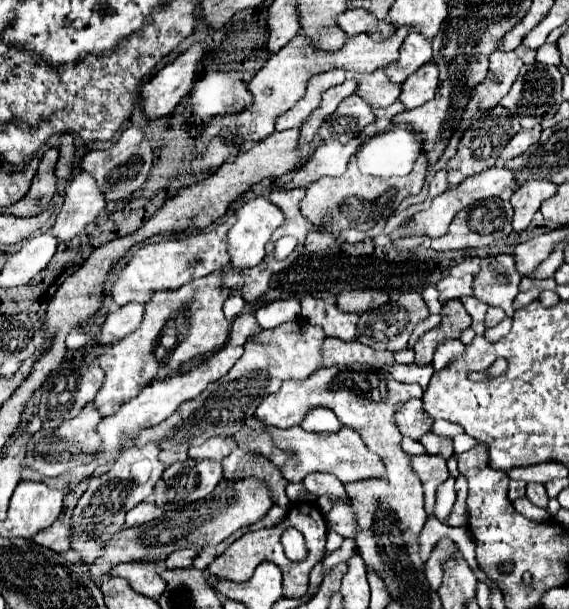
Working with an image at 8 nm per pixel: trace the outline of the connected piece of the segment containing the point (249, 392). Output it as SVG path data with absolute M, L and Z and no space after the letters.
M290 321L282 323L276 329L264 329L254 339L250 339L244 347L244 355L234 363L226 377L210 383L206 391L202 391L196 399L186 401L168 421L158 427L142 431L130 445L142 445L146 441L180 441L200 437L200 443L210 439L212 435L234 435L244 427L244 419L252 417L258 403L274 393L284 379L306 379L310 373L322 367L322 343L326 335L322 327L310 325L306 321Z

